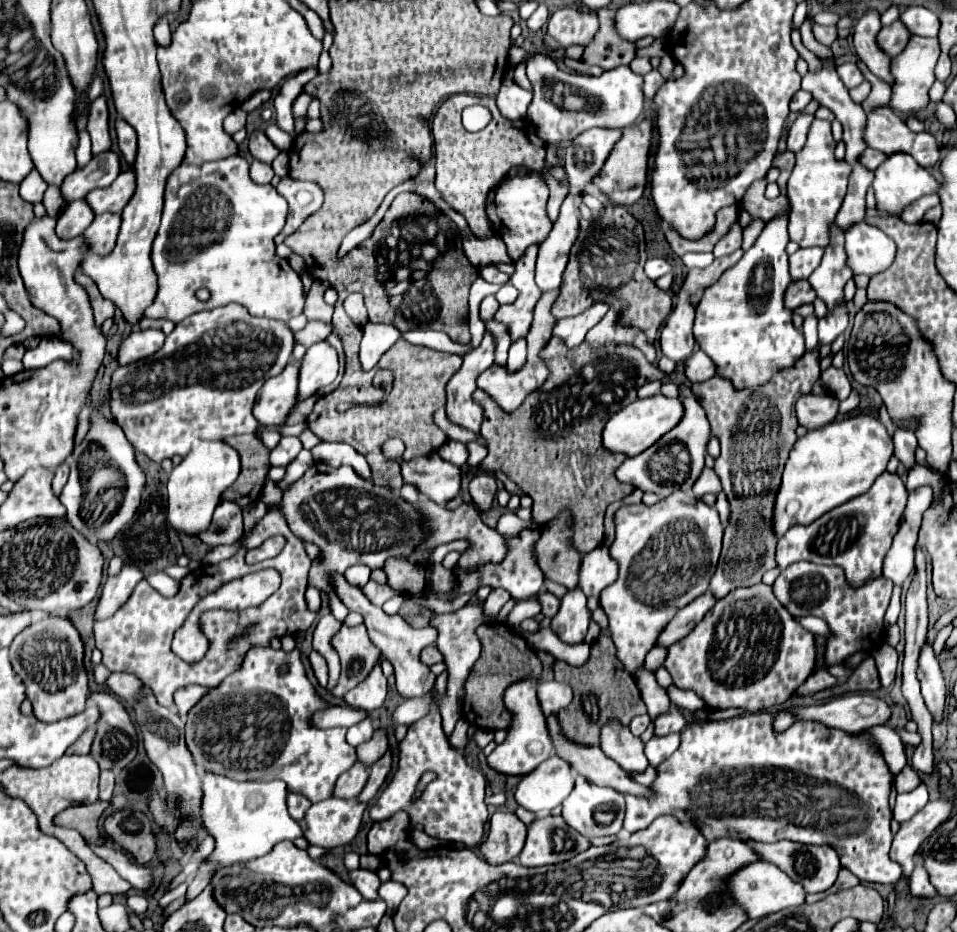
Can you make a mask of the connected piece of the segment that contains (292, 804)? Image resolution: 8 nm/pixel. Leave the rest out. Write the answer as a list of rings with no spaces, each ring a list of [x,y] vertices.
[[[291,792],[291,794],[287,796],[287,806],[289,806],[289,814],[291,814],[291,818],[299,822],[299,820],[303,820],[303,816],[305,816],[305,812],[309,810],[311,802],[309,802],[305,796]]]

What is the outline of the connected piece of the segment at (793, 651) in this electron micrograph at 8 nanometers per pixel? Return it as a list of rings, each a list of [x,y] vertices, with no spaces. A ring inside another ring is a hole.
[[[755,584],[753,588],[737,588],[727,594],[723,600],[705,614],[705,618],[695,626],[695,630],[669,646],[669,656],[665,660],[665,668],[669,670],[677,688],[697,692],[705,704],[713,710],[719,708],[745,708],[747,712],[761,712],[781,706],[791,698],[793,690],[807,680],[807,676],[815,670],[817,662],[817,644],[815,636],[805,630],[773,596],[771,586]],[[745,590],[753,590],[753,594],[743,594]]]

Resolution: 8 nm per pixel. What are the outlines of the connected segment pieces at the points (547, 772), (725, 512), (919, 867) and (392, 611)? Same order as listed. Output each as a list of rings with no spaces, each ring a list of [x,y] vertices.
[[[559,756],[547,758],[517,786],[515,800],[533,814],[545,814],[559,806],[575,786],[571,764]]]
[[[721,492],[721,494],[717,496],[715,506],[719,516],[721,516],[721,522],[727,524],[727,520],[729,520],[729,502],[727,502],[725,492]]]
[[[917,858],[915,868],[913,868],[913,872],[911,872],[911,878],[909,878],[909,880],[911,880],[911,882],[909,882],[909,886],[911,886],[913,896],[919,896],[919,898],[935,896],[935,888],[933,888],[933,886],[931,886],[931,882],[929,882],[929,874],[927,874],[927,870],[925,870],[925,866],[923,866],[923,860],[921,860],[921,858]]]
[[[405,592],[399,595],[394,596],[384,603],[382,609],[388,615],[395,615],[398,613],[401,605],[411,598],[412,594]]]

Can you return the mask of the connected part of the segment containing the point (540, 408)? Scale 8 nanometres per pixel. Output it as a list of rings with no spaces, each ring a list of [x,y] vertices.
[[[553,336],[551,342],[543,350],[543,360],[549,366],[549,380],[539,388],[537,392],[529,395],[529,398],[521,404],[519,410],[513,414],[505,412],[497,406],[499,418],[485,418],[482,422],[480,434],[487,436],[487,448],[489,454],[483,460],[483,470],[495,472],[503,470],[513,482],[521,486],[525,494],[529,494],[535,502],[535,514],[533,520],[539,526],[547,526],[553,518],[559,516],[559,510],[571,510],[573,522],[575,522],[575,550],[579,554],[587,554],[601,546],[603,542],[603,518],[605,510],[611,502],[617,502],[625,496],[629,496],[635,488],[631,484],[623,484],[615,478],[615,470],[619,464],[627,458],[625,454],[611,454],[603,442],[601,432],[607,420],[619,412],[629,402],[635,402],[637,388],[641,380],[647,382],[651,378],[657,378],[657,368],[647,362],[641,350],[637,350],[633,344],[579,344],[575,348],[567,348],[563,341]]]

